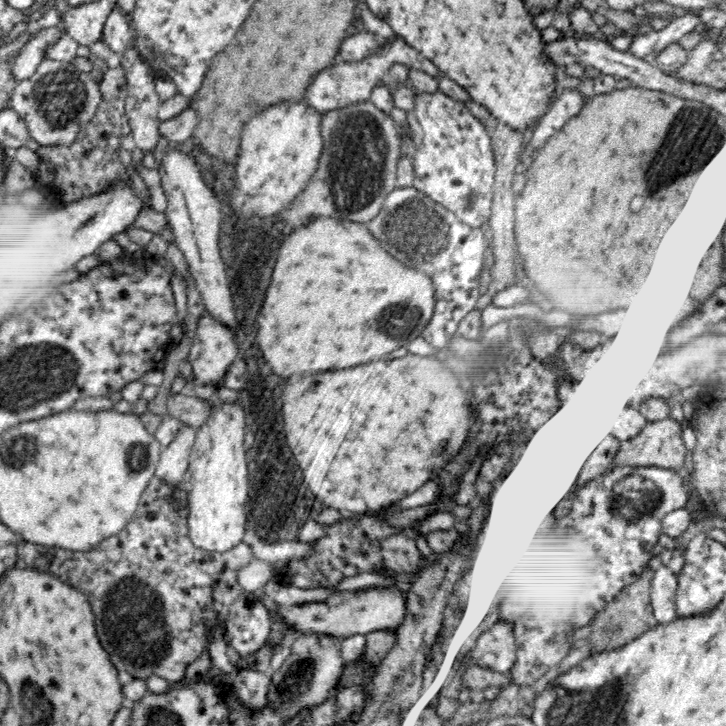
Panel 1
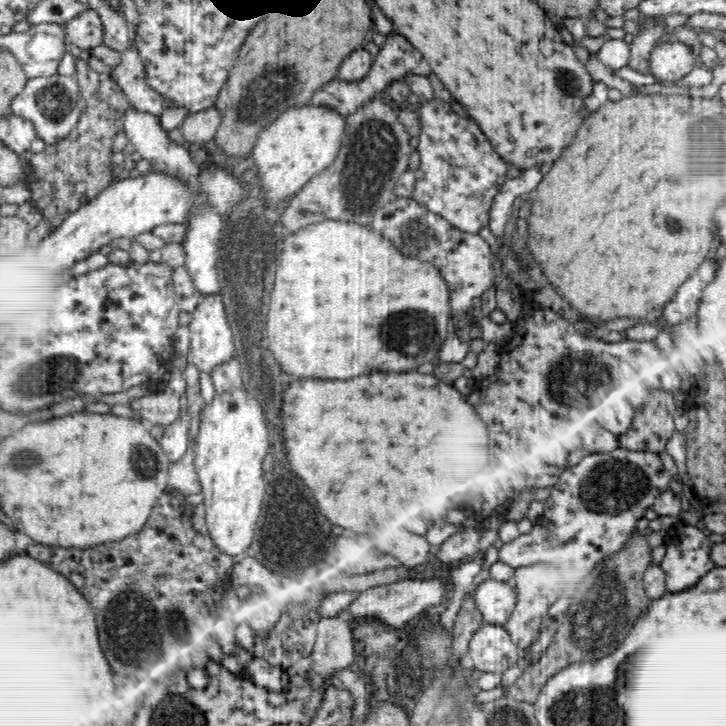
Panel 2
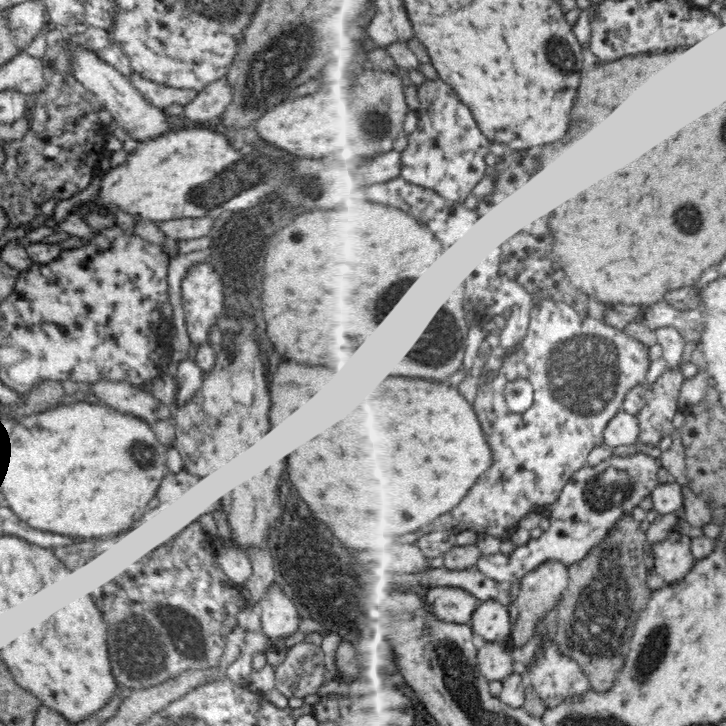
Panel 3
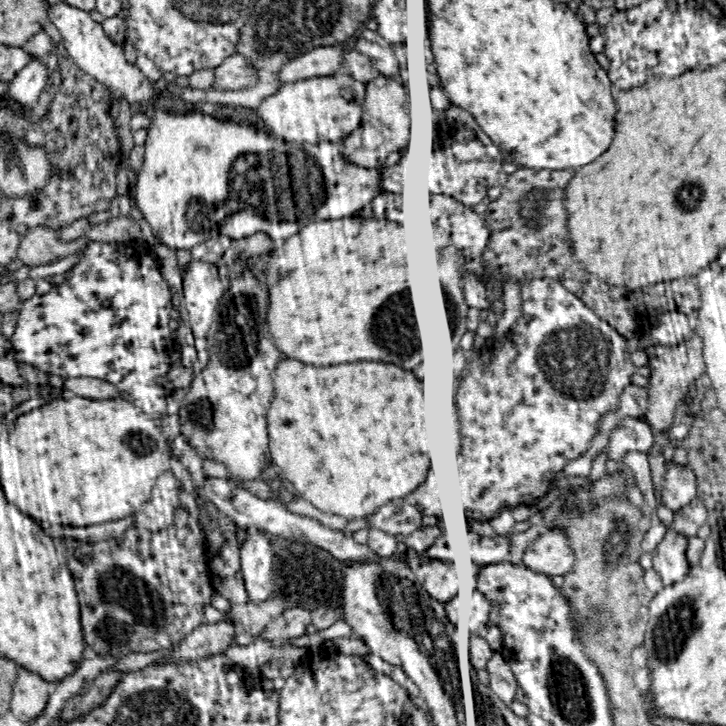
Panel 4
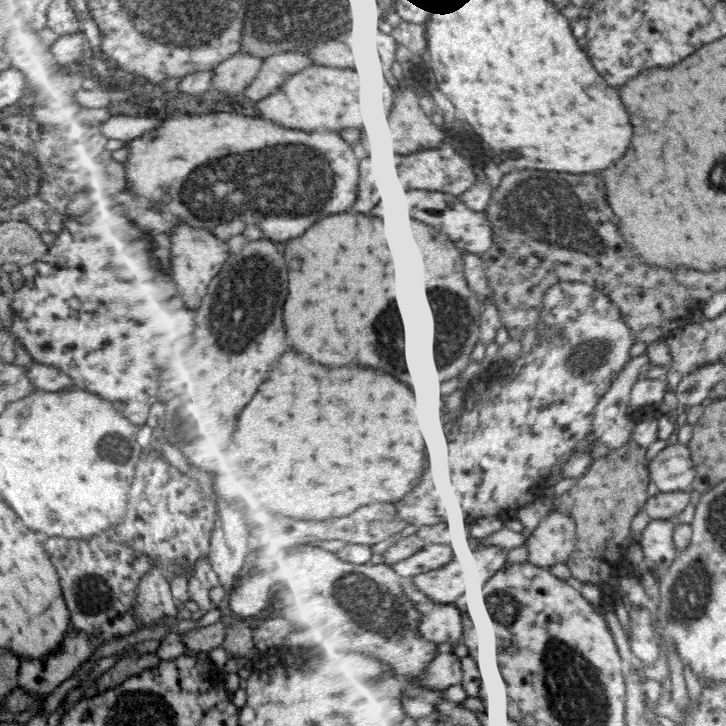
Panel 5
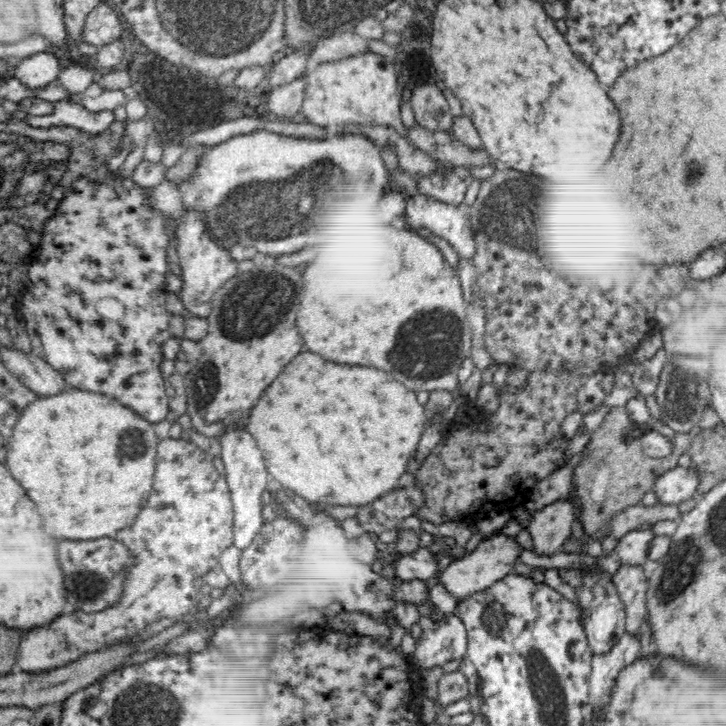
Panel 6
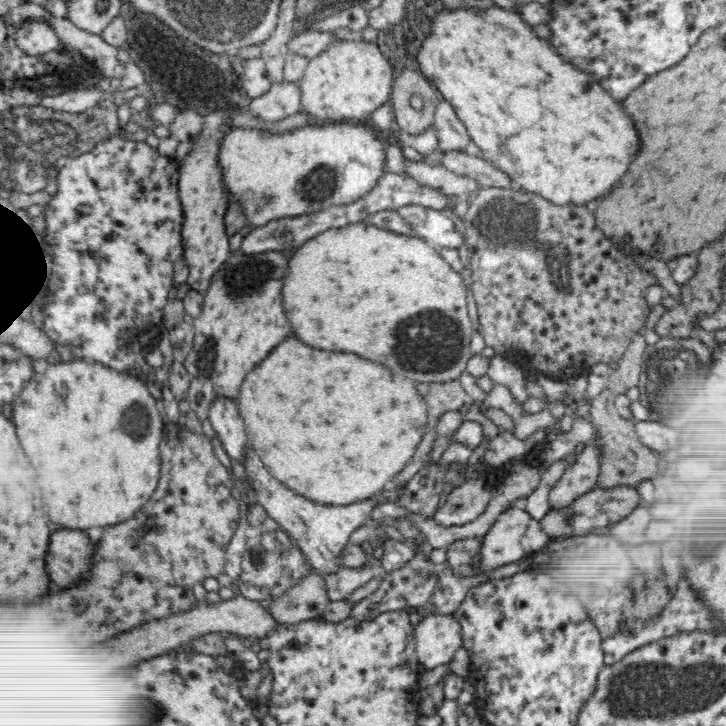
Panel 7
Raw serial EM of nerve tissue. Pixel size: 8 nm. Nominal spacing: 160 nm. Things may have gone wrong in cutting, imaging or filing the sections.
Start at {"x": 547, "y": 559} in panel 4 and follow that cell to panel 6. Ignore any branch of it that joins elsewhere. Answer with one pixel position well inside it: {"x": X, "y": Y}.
{"x": 551, "y": 526}

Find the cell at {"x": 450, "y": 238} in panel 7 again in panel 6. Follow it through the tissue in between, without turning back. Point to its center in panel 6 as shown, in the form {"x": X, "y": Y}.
{"x": 453, "y": 223}

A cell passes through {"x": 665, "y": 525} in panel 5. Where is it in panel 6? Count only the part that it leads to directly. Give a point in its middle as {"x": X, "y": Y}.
{"x": 633, "y": 547}

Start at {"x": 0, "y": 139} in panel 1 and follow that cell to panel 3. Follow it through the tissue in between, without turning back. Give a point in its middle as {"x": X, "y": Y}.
{"x": 5, "y": 107}

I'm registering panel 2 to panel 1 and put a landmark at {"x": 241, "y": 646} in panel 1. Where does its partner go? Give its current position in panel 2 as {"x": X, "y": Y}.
{"x": 261, "y": 650}

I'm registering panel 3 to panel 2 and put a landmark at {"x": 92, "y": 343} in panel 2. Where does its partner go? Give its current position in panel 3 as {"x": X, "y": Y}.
{"x": 86, "y": 333}

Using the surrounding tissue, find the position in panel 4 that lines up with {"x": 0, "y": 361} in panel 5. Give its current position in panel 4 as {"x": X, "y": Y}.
{"x": 16, "y": 366}

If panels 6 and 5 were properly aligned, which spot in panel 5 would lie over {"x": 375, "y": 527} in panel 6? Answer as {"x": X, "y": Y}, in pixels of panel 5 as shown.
{"x": 359, "y": 530}

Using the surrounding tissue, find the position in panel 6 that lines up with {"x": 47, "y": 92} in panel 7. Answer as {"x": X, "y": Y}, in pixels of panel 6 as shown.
{"x": 43, "y": 110}

